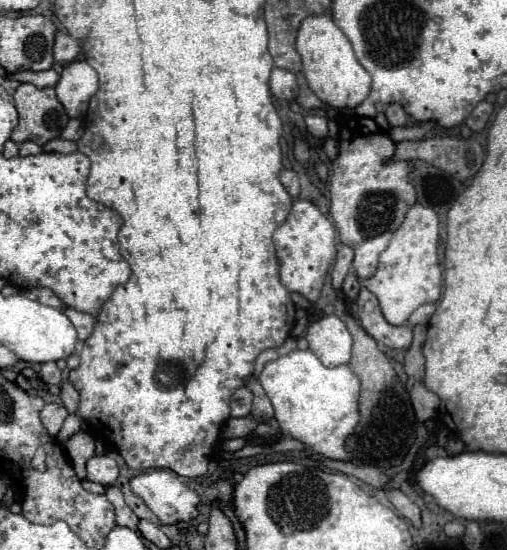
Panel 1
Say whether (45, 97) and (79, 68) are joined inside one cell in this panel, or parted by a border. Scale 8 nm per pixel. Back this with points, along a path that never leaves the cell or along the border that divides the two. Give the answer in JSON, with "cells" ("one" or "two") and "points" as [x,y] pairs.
{"cells":"two","points":[[55,87],[57,98],[59,99],[59,102],[61,102],[61,104],[63,104],[63,106],[65,107],[66,113],[70,116],[70,118]]}

